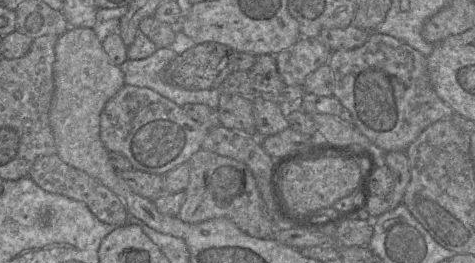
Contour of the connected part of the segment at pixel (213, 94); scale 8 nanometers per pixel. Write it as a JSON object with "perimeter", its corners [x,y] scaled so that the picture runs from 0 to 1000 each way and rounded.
{"perimeter":[[[385,171],[331,183],[309,221],[267,224],[251,251],[261,281],[263,319],[318,338],[379,407],[398,392],[429,395],[457,418],[463,335],[402,346],[352,319],[339,304],[339,266],[383,198],[383,179]]]}

